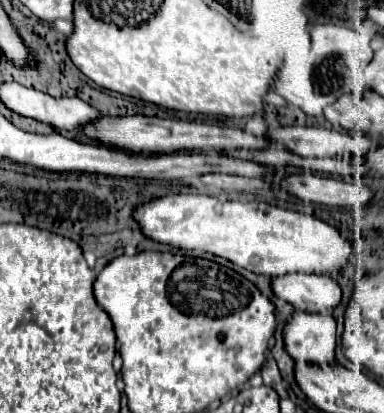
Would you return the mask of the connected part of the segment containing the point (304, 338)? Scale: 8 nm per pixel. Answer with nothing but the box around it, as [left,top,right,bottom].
[283,310,335,364]

